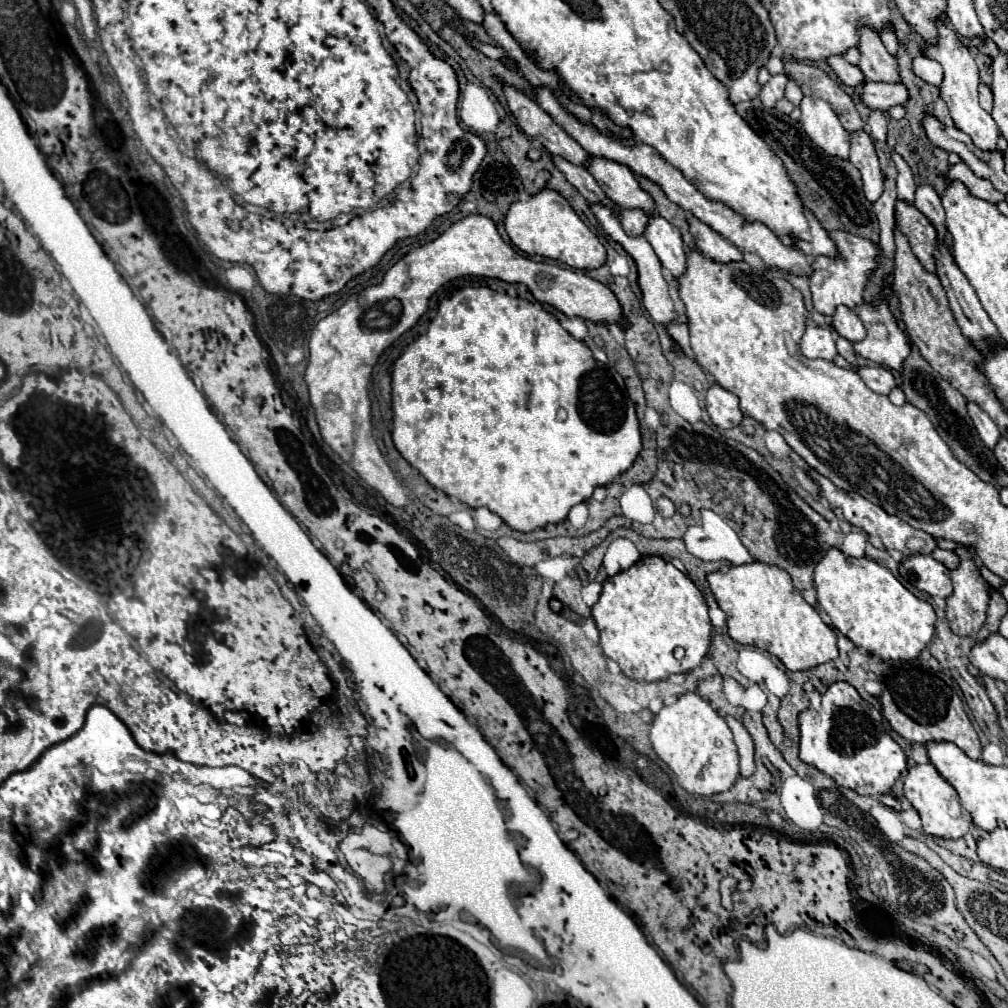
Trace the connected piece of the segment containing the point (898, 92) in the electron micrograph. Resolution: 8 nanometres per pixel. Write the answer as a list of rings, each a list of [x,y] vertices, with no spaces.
[[[864,80],[860,86],[860,98],[862,98],[862,104],[868,106],[870,110],[886,112],[892,106],[906,104],[910,94],[904,84],[886,84],[886,82]]]

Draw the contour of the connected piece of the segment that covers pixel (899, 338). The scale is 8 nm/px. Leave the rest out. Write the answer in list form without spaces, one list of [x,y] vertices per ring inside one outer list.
[[[880,298],[874,304],[862,304],[858,316],[868,334],[864,340],[854,342],[856,354],[880,366],[900,370],[902,362],[910,354],[910,344],[904,332],[898,328],[888,302]]]

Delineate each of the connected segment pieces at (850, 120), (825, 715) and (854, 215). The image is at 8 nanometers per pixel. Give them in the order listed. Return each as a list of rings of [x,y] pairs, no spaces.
[[[786,60],[786,76],[796,80],[796,84],[800,86],[800,90],[806,96],[826,100],[832,106],[832,110],[836,112],[836,116],[840,118],[840,122],[848,134],[864,130],[866,124],[858,116],[852,98],[826,72],[822,72],[814,64]]]
[[[834,682],[822,696],[820,710],[798,714],[800,760],[830,776],[838,786],[862,796],[886,794],[906,770],[906,754],[884,728],[884,718],[848,682]]]
[[[758,98],[748,102],[738,102],[734,104],[734,108],[746,120],[746,124],[750,124],[750,128],[754,128],[754,132],[758,132],[758,136],[762,136],[762,140],[766,140],[766,144],[782,160],[792,184],[796,186],[798,196],[804,200],[804,206],[808,206],[818,216],[818,220],[828,232],[846,230],[878,246],[878,218],[874,214],[872,204],[864,196],[858,168],[854,168],[848,160],[824,154],[806,136],[800,122],[792,120],[790,116],[774,108],[766,108]]]

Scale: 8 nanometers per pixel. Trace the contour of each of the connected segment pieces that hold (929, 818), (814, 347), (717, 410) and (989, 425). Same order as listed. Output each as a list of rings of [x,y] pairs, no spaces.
[[[916,764],[908,770],[908,776],[904,780],[904,796],[918,810],[922,818],[922,828],[930,836],[962,838],[972,824],[970,814],[960,806],[958,792],[936,772],[932,764]]]
[[[808,326],[802,342],[800,342],[802,354],[806,358],[822,358],[822,360],[834,360],[836,358],[836,340],[834,336],[820,328],[820,326]]]
[[[720,386],[708,388],[706,410],[710,414],[710,420],[718,428],[734,428],[742,422],[742,412],[738,408],[738,398],[732,392],[728,392]]]
[[[968,402],[968,414],[982,438],[982,442],[988,446],[988,448],[994,448],[998,438],[1000,438],[1000,432],[998,432],[998,426],[994,424],[994,420],[990,420],[990,416],[974,402]]]

